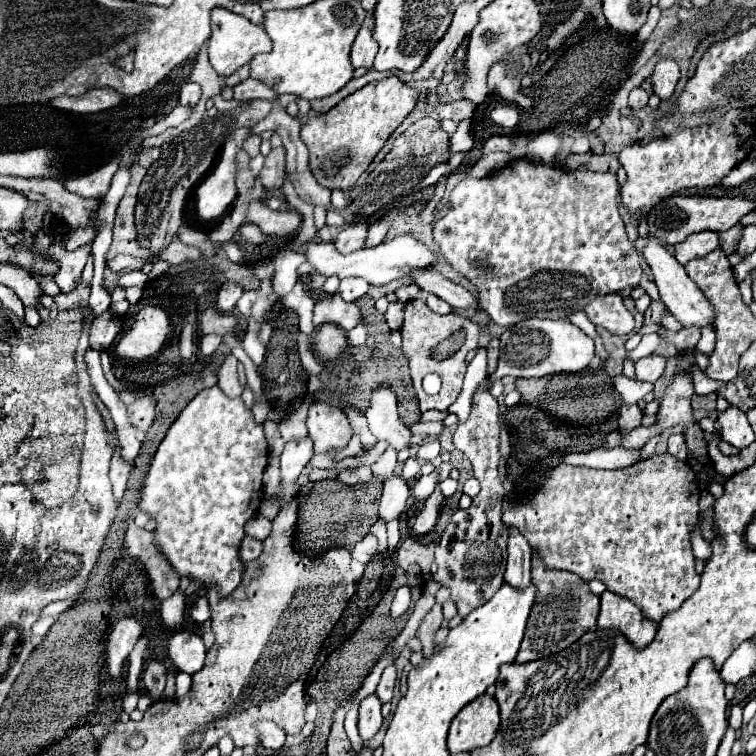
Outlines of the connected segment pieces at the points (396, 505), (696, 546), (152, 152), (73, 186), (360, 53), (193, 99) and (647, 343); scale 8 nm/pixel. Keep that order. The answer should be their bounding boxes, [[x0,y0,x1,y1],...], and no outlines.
[[379,474,409,522],[691,528,711,562],[139,146,161,168],[63,154,121,198],[351,10,377,68],[179,84,201,106],[627,334,659,362]]

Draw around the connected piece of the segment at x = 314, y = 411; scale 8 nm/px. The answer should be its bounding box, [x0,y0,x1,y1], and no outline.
[307,402,351,452]

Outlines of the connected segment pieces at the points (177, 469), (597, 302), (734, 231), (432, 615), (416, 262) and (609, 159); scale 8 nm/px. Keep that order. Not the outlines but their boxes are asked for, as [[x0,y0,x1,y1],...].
[[139,386,267,596],[585,294,631,336],[719,224,743,254],[417,604,443,658],[305,236,437,286],[585,154,619,172]]

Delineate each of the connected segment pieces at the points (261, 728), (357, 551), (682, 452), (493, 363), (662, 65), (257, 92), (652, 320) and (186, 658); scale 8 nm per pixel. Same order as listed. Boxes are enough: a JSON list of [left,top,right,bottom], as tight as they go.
[[257,720,285,750],[353,534,377,562],[669,434,687,460],[487,338,499,374],[651,58,681,100],[233,78,278,102],[645,302,665,324],[167,632,207,674]]

